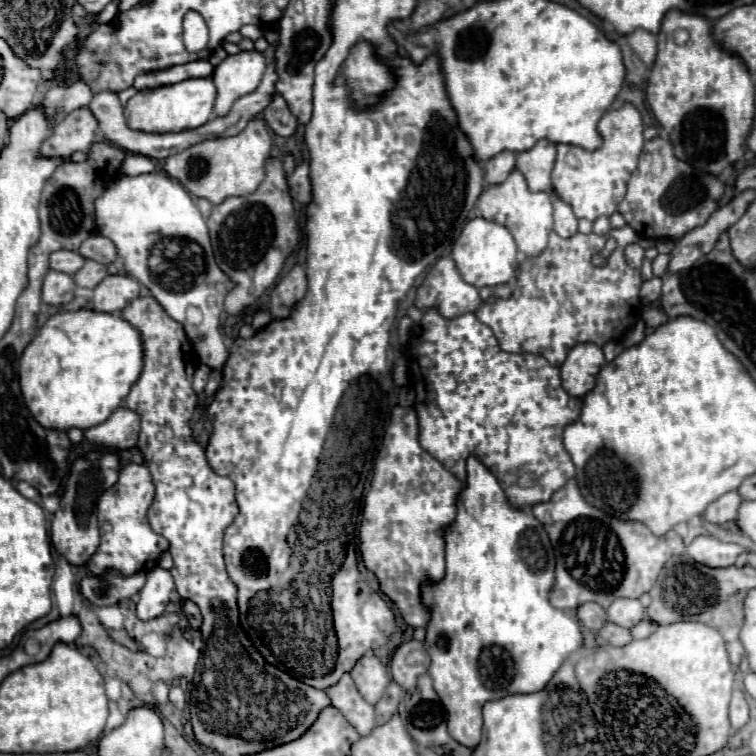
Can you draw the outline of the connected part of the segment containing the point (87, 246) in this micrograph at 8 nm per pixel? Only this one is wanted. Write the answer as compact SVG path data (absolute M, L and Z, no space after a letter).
M92 233L90 239L86 239L80 245L78 253L84 255L86 259L94 259L98 263L112 263L118 257L118 251L116 251L114 243L100 233Z

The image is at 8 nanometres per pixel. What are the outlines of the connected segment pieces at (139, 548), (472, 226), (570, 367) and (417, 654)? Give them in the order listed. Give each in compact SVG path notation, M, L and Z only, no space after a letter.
M124 465L118 483L102 495L98 501L98 525L100 545L98 551L88 559L86 567L94 575L102 575L106 569L116 569L122 575L134 575L136 571L150 571L158 565L160 555L168 549L168 541L154 533L148 525L146 513L154 499L154 483L146 465Z
M474 217L464 225L460 237L456 239L452 249L452 259L456 261L456 267L460 269L466 283L474 287L486 287L486 285L494 287L508 283L516 275L516 265L518 265L516 251L518 249L514 237L506 227L482 217Z
M578 343L578 347L570 349L566 363L560 367L562 387L574 397L584 397L588 391L594 389L596 375L602 365L602 347L594 343Z
M416 639L404 641L396 653L392 655L390 671L398 685L402 685L406 691L414 691L416 679L428 671L430 655L424 649L424 645Z

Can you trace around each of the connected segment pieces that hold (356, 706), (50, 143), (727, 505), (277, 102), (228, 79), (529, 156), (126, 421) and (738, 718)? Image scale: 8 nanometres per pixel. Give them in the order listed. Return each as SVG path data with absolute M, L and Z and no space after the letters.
M346 673L342 679L326 689L332 705L342 711L342 715L350 721L350 725L360 733L368 735L374 729L374 707L358 695L358 689L354 687L352 677Z
M90 107L74 109L54 125L54 133L42 145L42 153L46 157L68 159L76 151L88 151L96 133L98 119L90 111Z
M736 491L722 495L722 499L716 499L714 503L710 503L710 507L704 511L704 519L710 523L728 523L734 521L736 517L736 509L740 505L740 495Z
M272 95L268 107L262 111L264 113L264 121L268 123L268 127L282 137L290 137L294 135L298 121L296 117L290 113L286 101L282 99L282 95Z
M256 49L228 55L214 69L214 83L218 89L216 115L226 115L236 99L252 93L260 85L266 65L266 57Z
M538 141L530 151L522 151L516 155L516 169L528 181L530 191L552 191L550 173L556 159L556 145L552 141Z
M118 407L104 423L86 429L86 437L102 447L108 449L130 449L138 443L140 433L140 417L136 411L128 407Z
M734 689L734 693L732 693L730 723L732 723L734 731L738 731L740 727L744 727L748 723L748 703L746 703L746 697L744 697L742 689Z

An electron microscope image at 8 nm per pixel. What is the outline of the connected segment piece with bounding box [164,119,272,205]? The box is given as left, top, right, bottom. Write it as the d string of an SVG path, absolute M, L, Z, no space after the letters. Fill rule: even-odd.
M252 119L246 125L246 129L234 137L208 139L208 141L192 145L188 151L168 157L164 169L170 177L178 179L188 193L192 193L196 197L204 197L210 203L218 205L230 195L254 193L264 179L264 165L266 165L266 159L270 157L270 153L272 153L272 137L266 129L266 123L262 119ZM198 155L202 155L202 159L206 161L206 165L204 165L206 171L198 169L196 179L194 179L194 177L190 177L190 173L192 173L192 167L198 165Z

